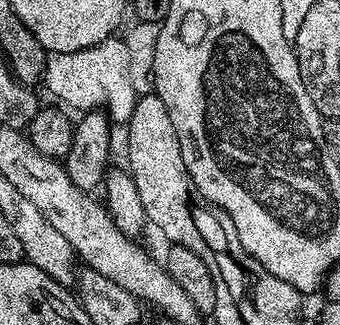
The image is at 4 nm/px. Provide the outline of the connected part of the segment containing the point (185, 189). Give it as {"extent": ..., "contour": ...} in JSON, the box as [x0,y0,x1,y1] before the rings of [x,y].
{"extent":[127,92,191,243],"contour":[[[154,92],[138,96],[137,105],[133,108],[131,119],[127,123],[129,129],[129,166],[127,172],[133,178],[135,187],[139,191],[139,199],[143,203],[148,224],[165,236],[165,241],[172,243],[177,238],[179,225],[185,225],[187,203],[191,197],[191,175],[187,171],[187,163],[183,163],[183,151],[179,151],[179,135],[175,135],[175,127],[171,123],[171,115],[167,115],[167,107],[163,107],[163,99],[159,99]]]}

